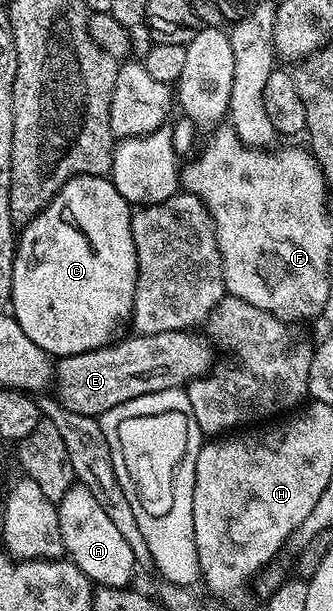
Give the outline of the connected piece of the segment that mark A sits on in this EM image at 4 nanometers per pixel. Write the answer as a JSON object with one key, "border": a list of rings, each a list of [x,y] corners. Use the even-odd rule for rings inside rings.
{"border":[[[75,483],[57,504],[58,524],[61,540],[64,541],[65,554],[71,562],[91,579],[97,586],[127,587],[136,572],[137,563],[128,541],[124,541],[108,513],[100,505],[92,491],[86,486]]]}

